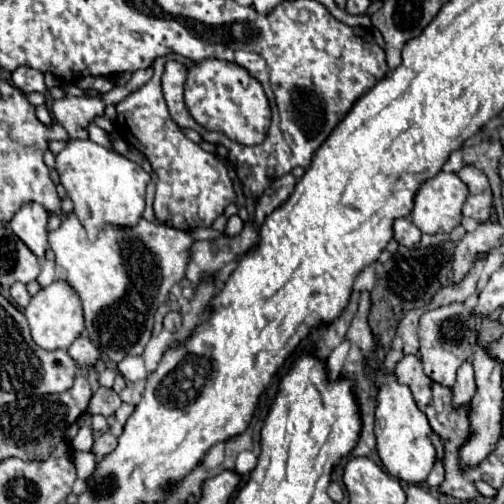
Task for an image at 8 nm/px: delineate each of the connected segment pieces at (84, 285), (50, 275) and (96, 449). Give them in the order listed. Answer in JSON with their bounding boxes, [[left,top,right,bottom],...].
[[48,212,194,362],[38,260,56,288],[90,432,116,456]]

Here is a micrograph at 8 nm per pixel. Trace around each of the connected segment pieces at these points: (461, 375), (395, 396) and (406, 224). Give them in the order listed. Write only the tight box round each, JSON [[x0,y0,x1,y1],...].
[[452,362,476,406],[374,370,436,484],[394,218,422,246]]

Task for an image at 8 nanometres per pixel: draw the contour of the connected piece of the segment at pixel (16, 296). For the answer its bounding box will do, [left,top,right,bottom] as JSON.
[10,282,30,308]

